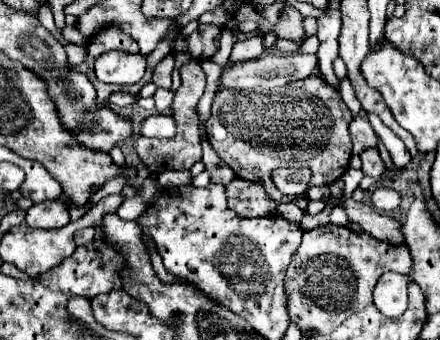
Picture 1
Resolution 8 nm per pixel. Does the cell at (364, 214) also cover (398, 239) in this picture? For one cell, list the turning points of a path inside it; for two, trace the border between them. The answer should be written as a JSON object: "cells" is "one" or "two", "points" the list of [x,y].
{"cells":"one","points":[[381,224]]}

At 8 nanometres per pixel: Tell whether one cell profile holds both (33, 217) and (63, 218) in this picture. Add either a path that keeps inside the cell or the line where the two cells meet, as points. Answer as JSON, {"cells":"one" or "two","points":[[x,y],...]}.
{"cells":"one","points":[[48,217]]}

